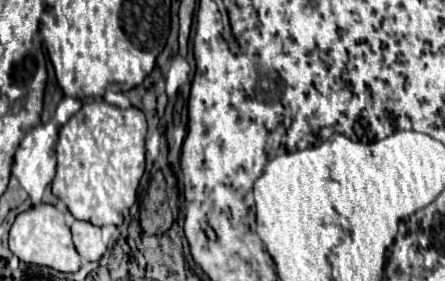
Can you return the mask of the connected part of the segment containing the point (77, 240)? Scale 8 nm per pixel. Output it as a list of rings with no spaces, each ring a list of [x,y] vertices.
[[[76,220],[72,226],[72,238],[78,254],[84,260],[100,260],[100,256],[106,252],[106,244],[102,242],[100,228],[90,224],[90,222],[80,222]]]

